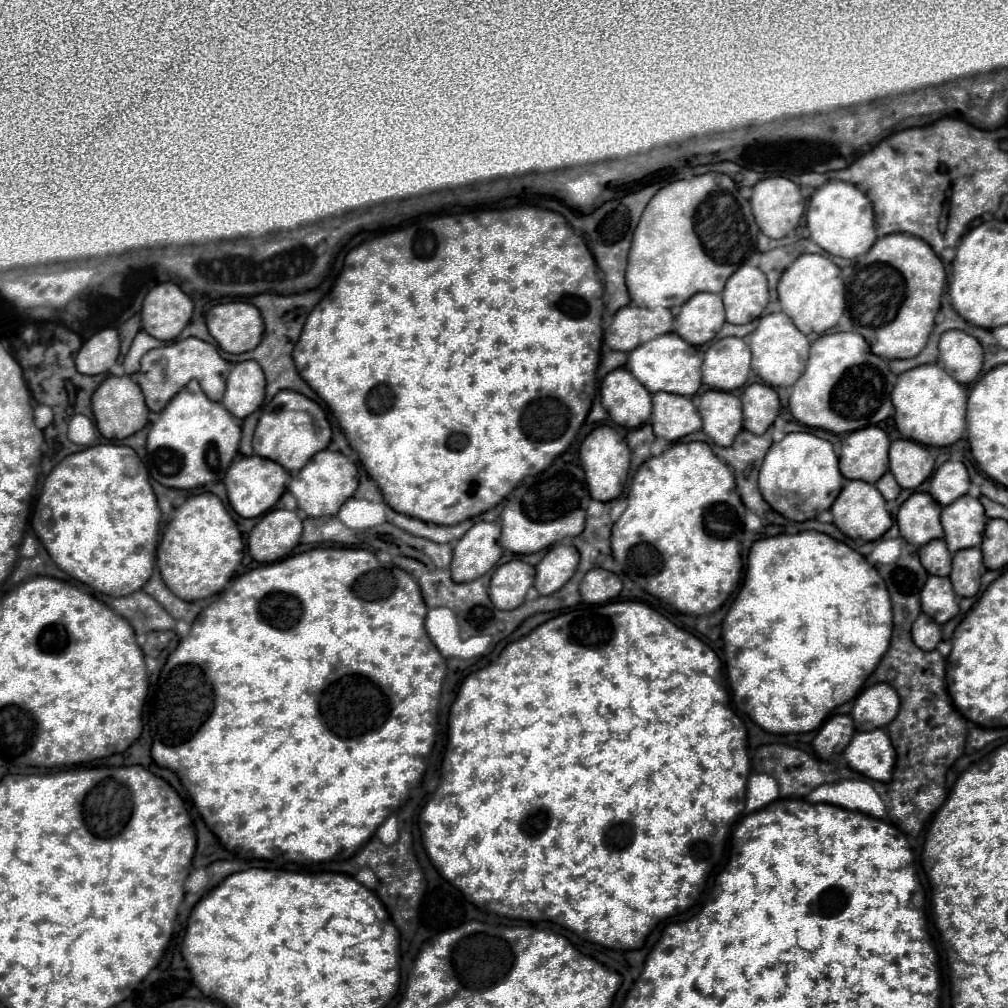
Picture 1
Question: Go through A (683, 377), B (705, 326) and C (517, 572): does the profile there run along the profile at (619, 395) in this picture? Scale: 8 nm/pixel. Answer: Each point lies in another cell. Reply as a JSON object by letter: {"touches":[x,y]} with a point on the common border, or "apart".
{"A":{"touches":[638,380]},"B":"apart","C":"apart"}

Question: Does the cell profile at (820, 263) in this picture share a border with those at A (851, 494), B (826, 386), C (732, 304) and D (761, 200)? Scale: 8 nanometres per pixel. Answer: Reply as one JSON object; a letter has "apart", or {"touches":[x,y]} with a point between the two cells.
{"A":"apart","B":{"touches":[827,328]},"C":{"touches":[767,300]},"D":"apart"}

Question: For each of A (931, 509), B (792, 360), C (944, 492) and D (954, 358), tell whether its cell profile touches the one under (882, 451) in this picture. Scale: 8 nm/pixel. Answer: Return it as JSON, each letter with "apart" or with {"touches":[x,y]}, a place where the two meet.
{"A":"apart","B":"apart","C":"apart","D":"apart"}

